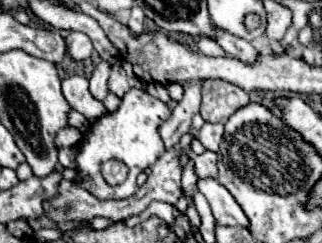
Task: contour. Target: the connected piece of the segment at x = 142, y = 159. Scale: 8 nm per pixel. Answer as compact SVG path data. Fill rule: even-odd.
M130 88L124 94L122 104L118 106L118 110L114 114L104 114L98 122L94 122L90 126L90 130L86 132L84 140L78 144L80 152L76 156L76 164L78 164L78 174L82 176L80 186L92 192L92 168L100 168L100 162L104 162L104 160L118 158L130 168L128 178L120 186L108 186L106 182L100 182L98 186L94 186L94 194L98 198L102 198L102 200L130 198L138 190L136 176L144 168L152 166L158 160L158 156L164 152L164 144L162 144L162 140L158 136L158 126L168 116L170 116L170 108L164 102L150 96L146 90ZM96 154L98 154L98 158L96 158ZM94 160L98 160L98 162L94 162Z

